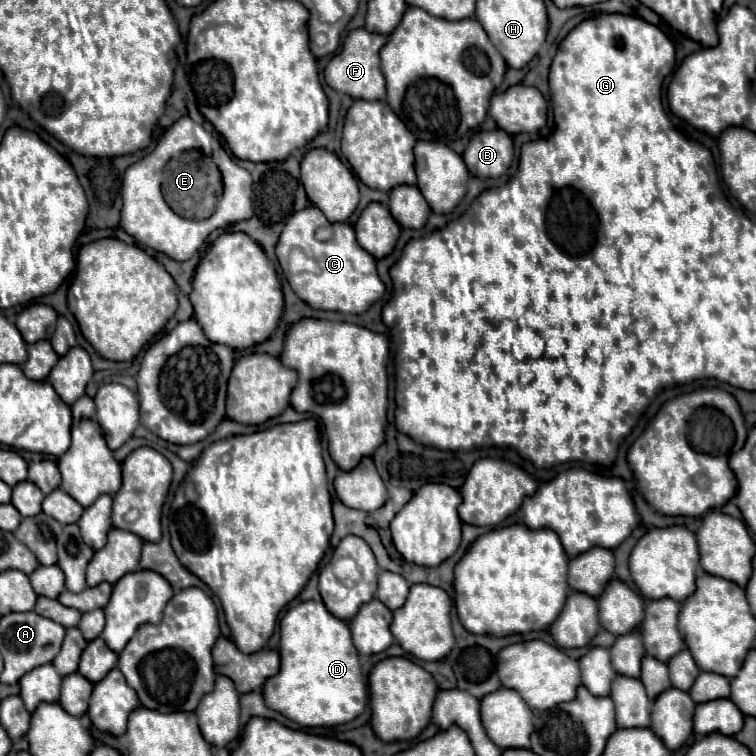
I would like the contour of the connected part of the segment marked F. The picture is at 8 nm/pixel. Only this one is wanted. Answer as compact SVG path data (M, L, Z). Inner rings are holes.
M365 28L351 30L341 46L341 50L329 60L325 68L325 82L343 94L349 94L351 98L363 98L363 100L385 100L385 78L379 70L379 50L383 48L387 36L381 36L377 32L369 32Z

